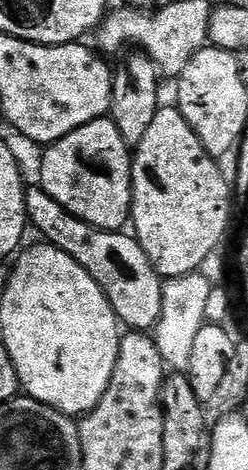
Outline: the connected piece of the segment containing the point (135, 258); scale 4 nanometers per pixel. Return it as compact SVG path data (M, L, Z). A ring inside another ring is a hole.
M41 186L28 187L25 192L27 218L32 229L40 232L42 239L55 248L65 250L77 266L81 266L101 286L105 298L113 306L120 325L136 332L154 329L161 312L161 290L163 280L155 273L145 250L141 250L138 240L126 231L106 232L100 228L81 222L61 205Z

